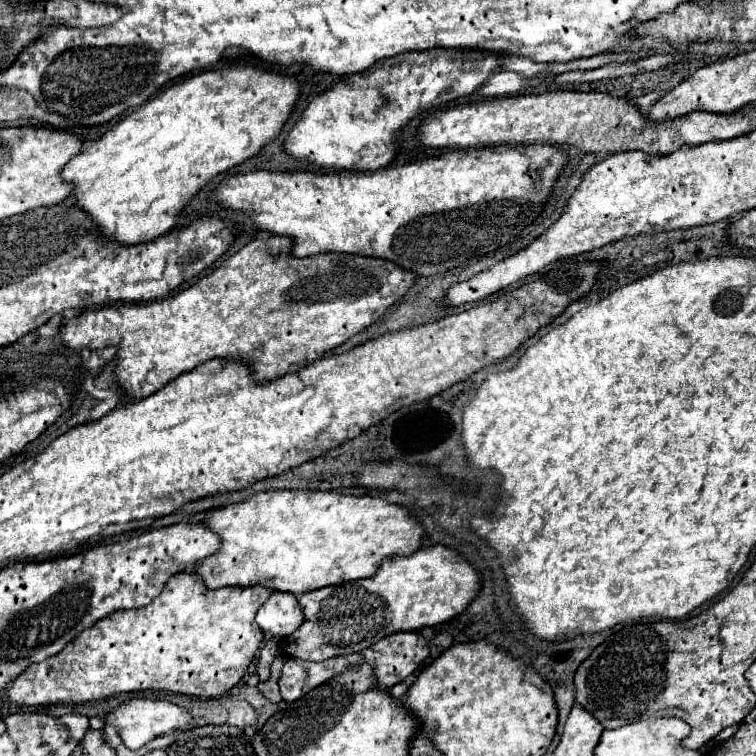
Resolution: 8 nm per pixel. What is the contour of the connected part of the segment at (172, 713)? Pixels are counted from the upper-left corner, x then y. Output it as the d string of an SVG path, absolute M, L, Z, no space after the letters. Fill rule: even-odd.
M133 698L117 708L113 708L105 718L105 722L113 724L123 740L123 744L129 748L129 750L139 750L143 744L155 740L157 736L163 736L163 734L171 734L173 730L185 730L185 726L189 726L193 722L193 714L183 708L183 706L177 706L173 702L167 702L167 700L149 700L149 698Z

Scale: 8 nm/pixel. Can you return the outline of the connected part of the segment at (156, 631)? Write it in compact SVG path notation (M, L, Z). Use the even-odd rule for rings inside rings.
M181 572L167 580L163 592L151 604L139 610L113 612L95 626L87 628L83 636L71 640L59 656L43 660L43 664L31 664L31 668L27 668L27 672L23 672L23 676L7 688L7 698L21 708L35 708L47 704L97 702L115 694L141 690L165 690L199 698L219 696L243 678L247 666L255 658L263 632L259 632L253 618L259 604L263 604L269 594L271 590L259 586L223 586L219 590L209 590L203 586L199 576Z

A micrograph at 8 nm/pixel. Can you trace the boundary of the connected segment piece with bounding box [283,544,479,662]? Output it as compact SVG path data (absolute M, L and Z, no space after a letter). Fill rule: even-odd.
M441 544L423 546L409 556L387 556L371 578L303 594L299 598L303 624L283 640L283 650L291 658L313 662L359 654L389 634L435 628L455 618L475 598L477 590L477 572L455 550Z

